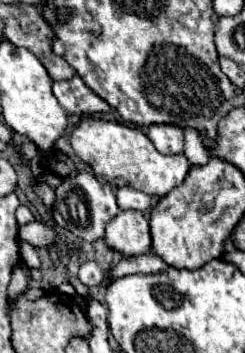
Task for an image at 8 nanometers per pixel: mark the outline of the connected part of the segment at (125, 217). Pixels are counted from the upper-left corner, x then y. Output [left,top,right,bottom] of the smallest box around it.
[104,211,150,255]

